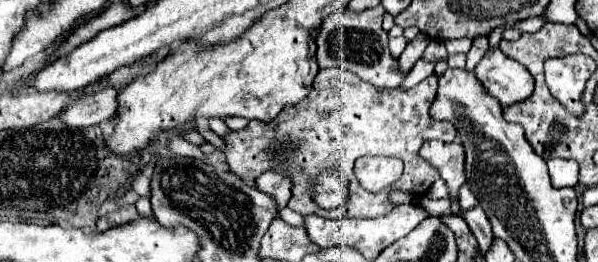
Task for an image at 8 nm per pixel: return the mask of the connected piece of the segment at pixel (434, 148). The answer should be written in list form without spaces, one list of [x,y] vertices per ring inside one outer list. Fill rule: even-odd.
[[[427,141],[421,147],[421,155],[439,169],[441,179],[447,183],[447,189],[455,201],[459,201],[459,189],[465,183],[463,177],[463,147],[453,143],[441,143],[441,141]]]

